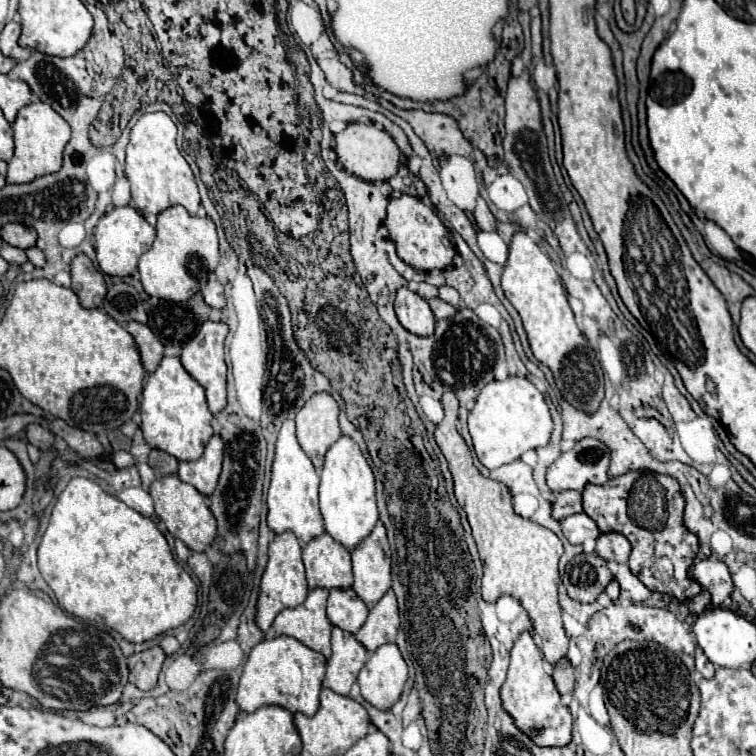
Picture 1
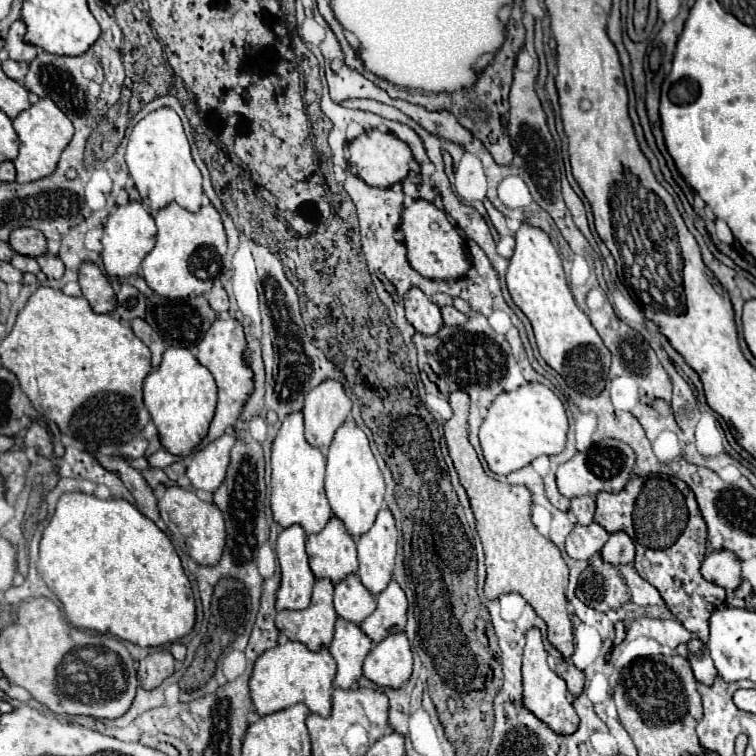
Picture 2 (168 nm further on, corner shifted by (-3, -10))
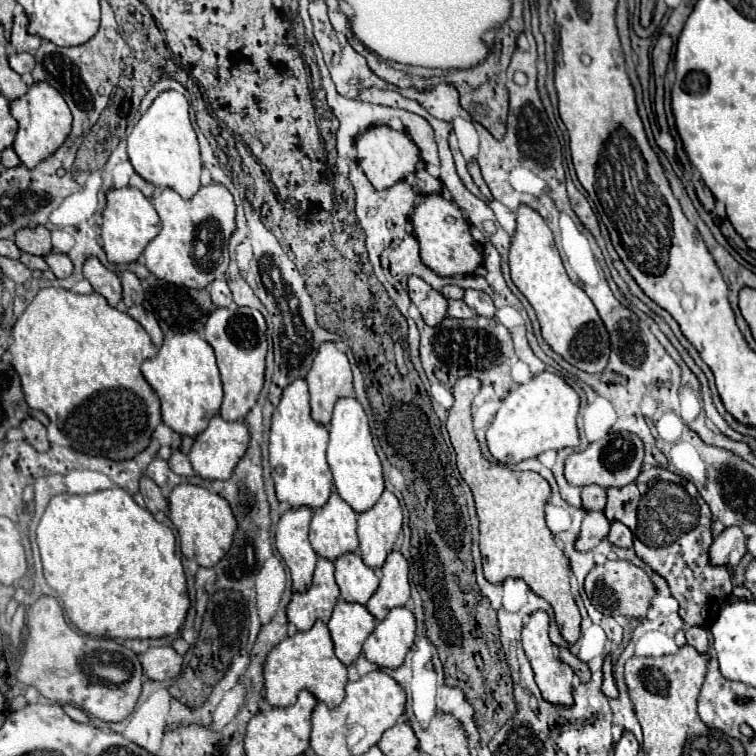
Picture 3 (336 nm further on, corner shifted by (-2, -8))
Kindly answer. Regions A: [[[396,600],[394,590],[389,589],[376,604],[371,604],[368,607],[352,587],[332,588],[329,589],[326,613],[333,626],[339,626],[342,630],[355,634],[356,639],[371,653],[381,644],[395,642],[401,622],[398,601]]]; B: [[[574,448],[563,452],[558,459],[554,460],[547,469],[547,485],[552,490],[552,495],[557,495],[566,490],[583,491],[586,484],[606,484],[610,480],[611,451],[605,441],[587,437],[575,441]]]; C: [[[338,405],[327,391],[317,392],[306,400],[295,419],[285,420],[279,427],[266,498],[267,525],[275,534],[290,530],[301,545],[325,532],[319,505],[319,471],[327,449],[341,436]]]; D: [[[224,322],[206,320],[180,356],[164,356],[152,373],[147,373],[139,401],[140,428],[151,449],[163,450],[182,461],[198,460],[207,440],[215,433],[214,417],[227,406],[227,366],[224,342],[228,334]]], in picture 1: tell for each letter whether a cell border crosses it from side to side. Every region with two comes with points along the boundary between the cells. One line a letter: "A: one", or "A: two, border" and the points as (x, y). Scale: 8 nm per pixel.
A: two, border (369, 607), (365, 620), (355, 634)
B: one
C: two, border (295, 419), (294, 430), (297, 442), (318, 471)
D: two, border (179, 356), (183, 367), (204, 389), (207, 406), (213, 417)

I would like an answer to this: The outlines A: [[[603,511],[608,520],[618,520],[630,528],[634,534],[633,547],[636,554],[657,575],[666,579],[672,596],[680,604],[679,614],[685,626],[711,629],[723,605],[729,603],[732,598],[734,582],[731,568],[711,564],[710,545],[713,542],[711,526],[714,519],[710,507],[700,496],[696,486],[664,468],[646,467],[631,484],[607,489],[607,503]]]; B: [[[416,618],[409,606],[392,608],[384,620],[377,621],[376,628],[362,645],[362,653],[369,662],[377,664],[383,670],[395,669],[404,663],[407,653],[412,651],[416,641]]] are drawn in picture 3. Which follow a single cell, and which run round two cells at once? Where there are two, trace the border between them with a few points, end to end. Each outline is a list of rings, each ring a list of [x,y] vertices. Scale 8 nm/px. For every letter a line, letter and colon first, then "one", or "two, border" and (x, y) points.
A: one
B: one

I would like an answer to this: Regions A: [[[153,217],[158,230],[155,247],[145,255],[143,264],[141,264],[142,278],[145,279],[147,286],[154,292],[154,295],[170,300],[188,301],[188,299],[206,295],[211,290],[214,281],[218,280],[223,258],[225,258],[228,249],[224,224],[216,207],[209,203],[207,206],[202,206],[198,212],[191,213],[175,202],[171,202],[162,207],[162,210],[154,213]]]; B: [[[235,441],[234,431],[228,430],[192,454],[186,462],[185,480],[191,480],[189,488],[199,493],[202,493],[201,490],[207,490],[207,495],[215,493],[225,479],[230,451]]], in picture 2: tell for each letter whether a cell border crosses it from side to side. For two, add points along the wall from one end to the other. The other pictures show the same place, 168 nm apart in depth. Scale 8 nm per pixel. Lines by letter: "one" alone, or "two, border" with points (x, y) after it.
A: one
B: one

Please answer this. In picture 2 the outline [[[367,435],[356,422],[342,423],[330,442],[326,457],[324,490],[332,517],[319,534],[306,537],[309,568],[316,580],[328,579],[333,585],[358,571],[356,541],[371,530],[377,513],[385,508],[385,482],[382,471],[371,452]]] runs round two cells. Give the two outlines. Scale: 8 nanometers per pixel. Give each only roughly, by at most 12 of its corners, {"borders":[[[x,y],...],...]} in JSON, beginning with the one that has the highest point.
{"borders":[[[356,422],[325,453],[332,517],[353,541],[385,508],[384,477]],[[331,517],[306,537],[316,580],[336,585],[358,571],[356,541]]]}

